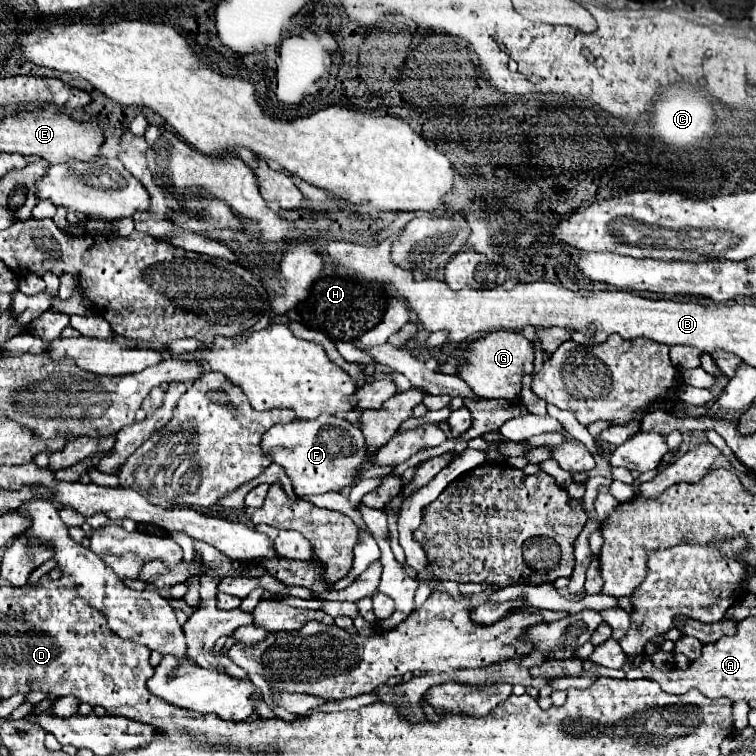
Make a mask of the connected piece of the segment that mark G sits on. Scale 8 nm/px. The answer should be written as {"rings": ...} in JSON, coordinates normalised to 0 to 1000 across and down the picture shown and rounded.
{"rings":[[[656,438],[630,451],[619,462],[619,483],[606,485],[606,499],[614,501],[632,525],[680,530],[688,525],[690,499],[706,493],[706,456],[704,451],[680,438]]]}

